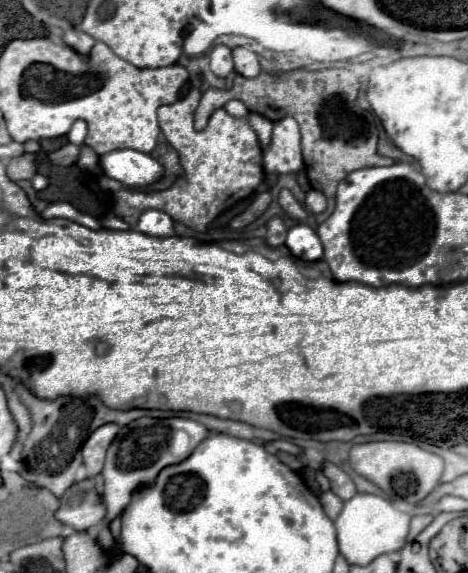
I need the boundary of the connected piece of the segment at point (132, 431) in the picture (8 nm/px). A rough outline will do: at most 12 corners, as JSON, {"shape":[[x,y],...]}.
{"shape":[[146,418],[120,428],[102,468],[108,524],[162,468],[210,436],[190,418]]}

